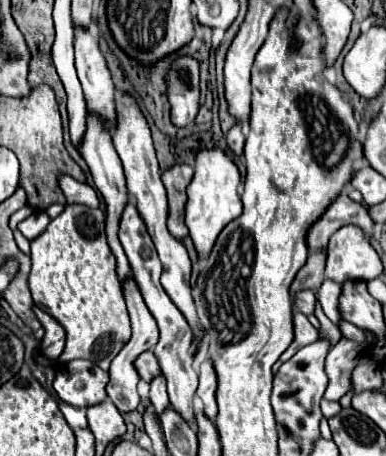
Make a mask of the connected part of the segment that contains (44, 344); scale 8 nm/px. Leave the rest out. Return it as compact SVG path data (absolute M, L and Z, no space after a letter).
M38 306L34 308L34 312L36 312L40 324L42 324L44 330L46 330L46 334L44 334L42 342L40 342L42 354L44 354L46 358L50 358L52 362L56 362L58 356L62 354L62 350L64 350L64 340L66 340L64 328L62 328L50 314L46 314L44 310L40 310Z

